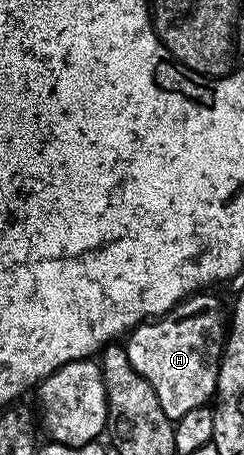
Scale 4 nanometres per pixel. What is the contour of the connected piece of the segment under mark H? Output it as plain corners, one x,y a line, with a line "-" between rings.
210,294
181,300
171,312
139,324
124,340
128,362
156,390
164,414
175,422
188,410
209,405
218,390
218,368
228,335
228,308
216,297
206,295

